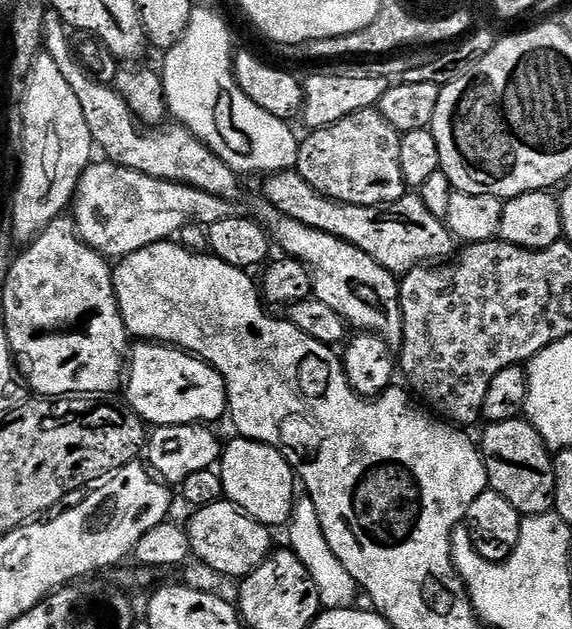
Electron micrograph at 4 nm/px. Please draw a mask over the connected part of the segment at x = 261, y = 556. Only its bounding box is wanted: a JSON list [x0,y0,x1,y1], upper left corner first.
[187,499,274,578]

